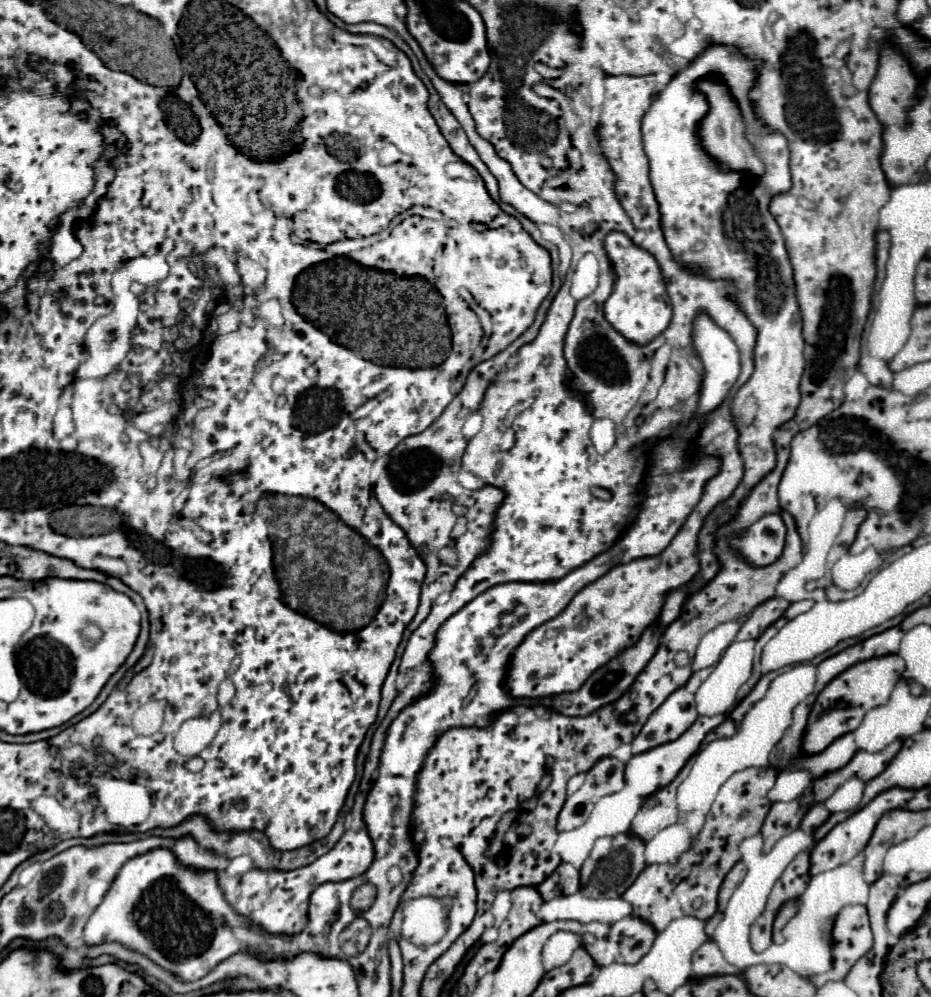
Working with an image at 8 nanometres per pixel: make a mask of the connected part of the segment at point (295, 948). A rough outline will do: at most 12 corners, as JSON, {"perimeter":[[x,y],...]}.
{"perimeter":[[168,848],[128,860],[83,933],[182,980],[242,950],[308,950],[264,932],[214,870]]}

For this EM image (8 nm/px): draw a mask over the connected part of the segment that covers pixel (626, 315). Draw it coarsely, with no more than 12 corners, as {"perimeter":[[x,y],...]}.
{"perimeter":[[626,234],[604,248],[616,284],[606,320],[648,344],[672,318],[654,256]]}

